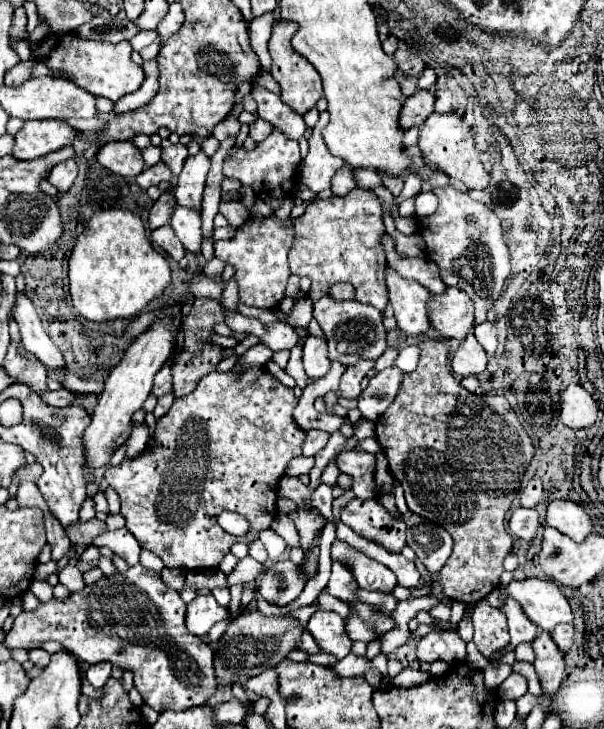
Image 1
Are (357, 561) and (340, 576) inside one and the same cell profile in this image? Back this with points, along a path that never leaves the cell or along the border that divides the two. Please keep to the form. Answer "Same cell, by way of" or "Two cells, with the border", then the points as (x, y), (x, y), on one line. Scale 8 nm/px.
Two cells, with the border (333, 561), (339, 560), (340, 563), (344, 563), (352, 571), (352, 575), (355, 577), (359, 588)

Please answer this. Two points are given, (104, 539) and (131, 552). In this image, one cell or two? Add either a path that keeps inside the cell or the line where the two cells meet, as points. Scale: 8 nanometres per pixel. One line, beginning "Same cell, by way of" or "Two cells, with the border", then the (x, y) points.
Same cell, by way of (118, 541)

